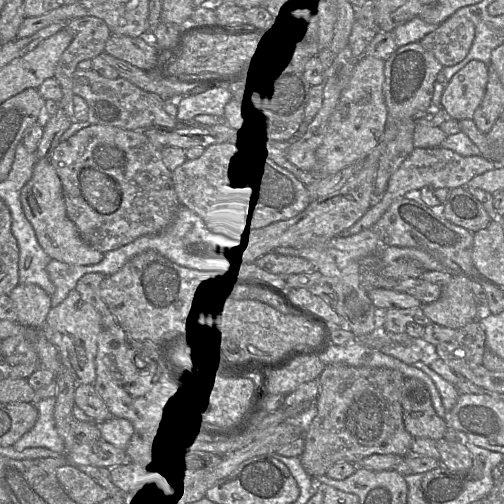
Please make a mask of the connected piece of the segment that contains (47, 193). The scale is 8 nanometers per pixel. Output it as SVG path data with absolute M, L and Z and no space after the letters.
M37 159L32 177L23 186L20 202L44 252L52 259L72 265L98 264L104 254L86 244L75 224L68 218L61 181L49 159Z

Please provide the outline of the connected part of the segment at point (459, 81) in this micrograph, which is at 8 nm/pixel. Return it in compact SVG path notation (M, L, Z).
M472 60L453 75L441 96L442 109L455 120L472 120L485 95L488 65Z

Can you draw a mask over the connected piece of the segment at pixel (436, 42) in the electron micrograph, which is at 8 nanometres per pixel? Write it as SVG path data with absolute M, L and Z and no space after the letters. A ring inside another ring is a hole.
M454 13L419 42L443 67L449 67L467 56L474 38L474 24L466 17Z

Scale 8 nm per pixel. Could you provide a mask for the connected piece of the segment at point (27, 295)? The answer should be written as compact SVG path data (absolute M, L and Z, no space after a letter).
M18 284L10 293L17 313L17 322L40 329L51 309L51 296L35 284Z

